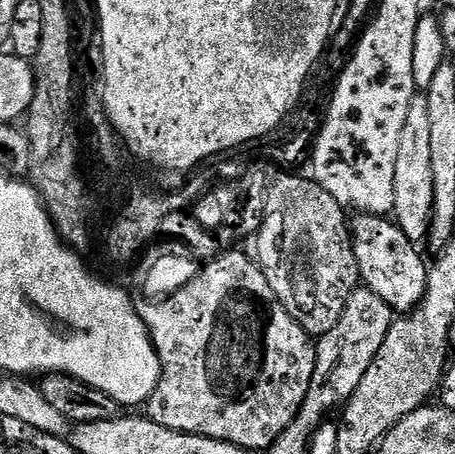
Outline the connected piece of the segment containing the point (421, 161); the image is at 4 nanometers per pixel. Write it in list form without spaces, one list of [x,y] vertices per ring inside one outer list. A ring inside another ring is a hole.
[[[415,95],[412,106],[408,106],[408,118],[404,130],[400,133],[400,151],[396,153],[396,198],[392,220],[407,235],[415,246],[421,245],[429,237],[432,218],[432,153],[431,131],[428,119],[428,102],[425,95]]]

